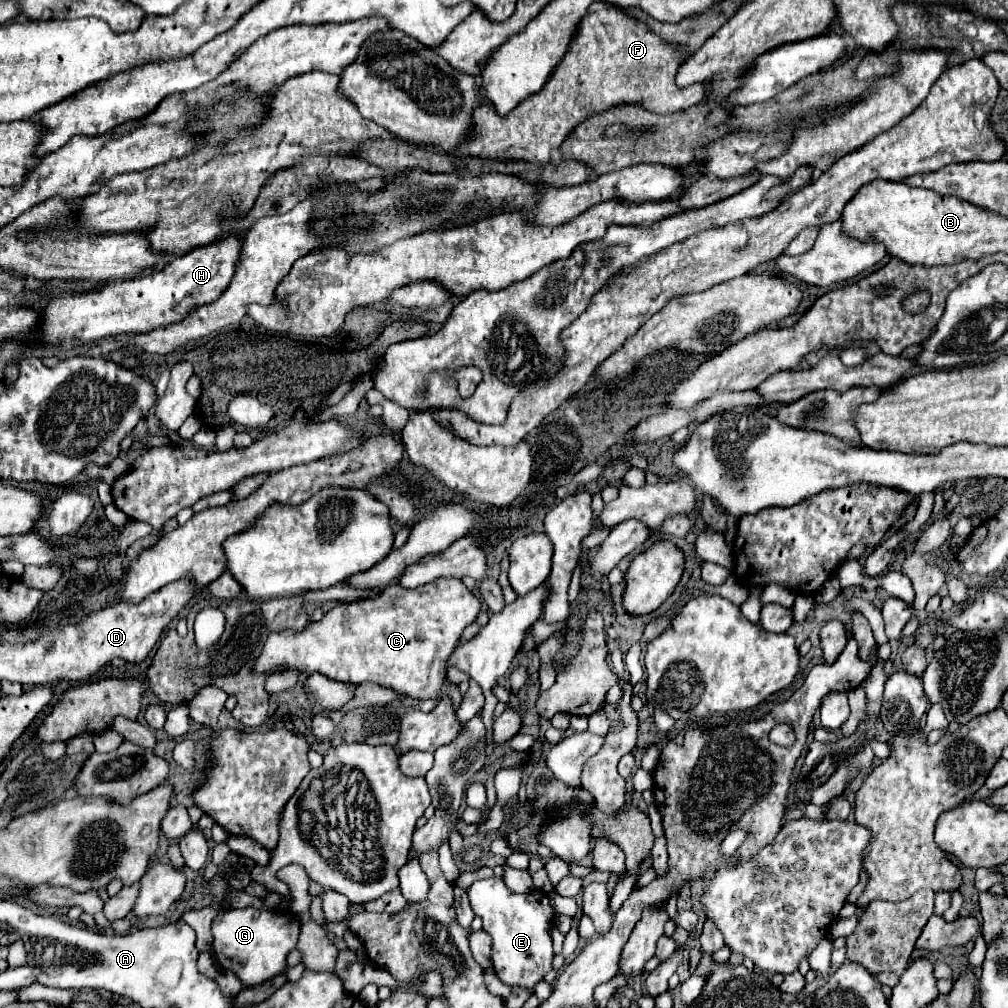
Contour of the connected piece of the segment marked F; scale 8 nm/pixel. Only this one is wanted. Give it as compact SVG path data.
M594 2L594 4L590 4L590 8L582 16L582 20L578 22L578 30L572 36L568 52L558 62L558 66L550 74L544 88L538 94L524 98L506 116L498 114L494 110L494 104L484 98L482 104L472 114L472 120L476 126L476 136L472 140L468 140L454 154L458 154L458 156L466 156L466 154L468 156L498 156L502 160L522 158L522 160L546 164L550 160L552 150L560 148L562 140L566 138L566 134L572 128L576 128L576 124L586 120L586 116L594 116L606 108L612 108L614 104L624 104L624 102L642 104L646 108L652 108L652 112L686 110L686 108L702 102L706 98L706 92L712 86L712 84L692 84L686 88L676 86L676 72L688 56L690 54L686 52L684 44L662 42L662 38L656 32L652 32L644 22L632 18L622 8L618 8L618 6L608 8L604 2Z

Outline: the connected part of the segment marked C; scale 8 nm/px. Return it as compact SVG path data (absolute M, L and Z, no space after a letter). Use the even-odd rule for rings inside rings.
M436 578L412 590L402 588L400 584L390 584L376 596L362 598L356 602L336 604L322 620L310 622L302 632L284 630L270 634L254 664L254 672L262 674L276 668L296 668L304 674L320 672L332 680L356 686L364 682L374 682L420 700L448 696L454 702L454 708L458 708L462 692L456 684L446 682L444 664L450 652L456 648L464 628L476 620L478 612L480 612L480 600L458 578Z

